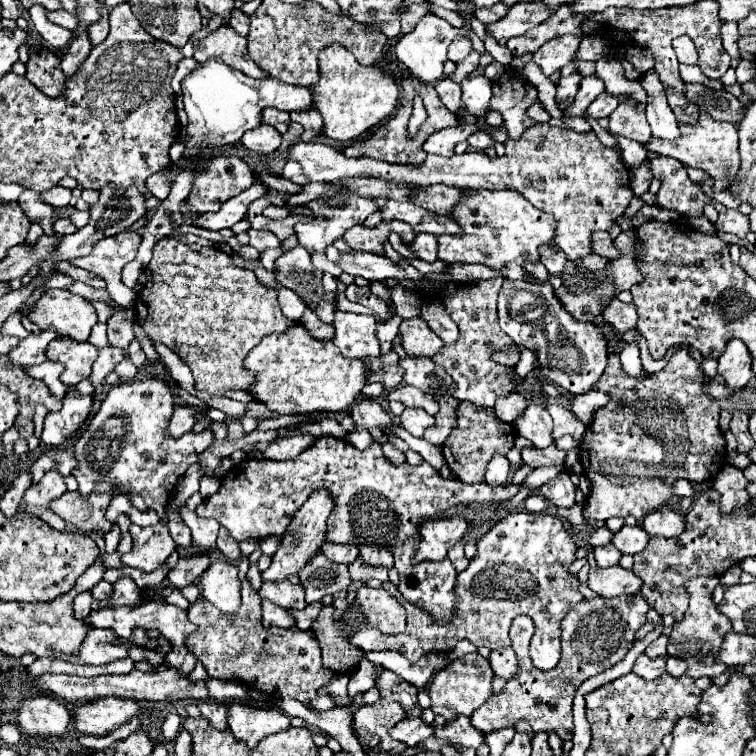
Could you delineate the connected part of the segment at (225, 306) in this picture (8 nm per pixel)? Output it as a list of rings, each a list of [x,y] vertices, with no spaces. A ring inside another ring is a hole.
[[[195,234],[179,238],[167,236],[159,240],[153,248],[153,260],[145,268],[145,276],[147,282],[135,300],[137,322],[145,328],[151,340],[175,350],[191,368],[193,378],[197,380],[197,390],[205,390],[209,394],[225,394],[229,388],[247,390],[253,384],[253,374],[243,368],[243,360],[249,350],[269,332],[285,332],[295,324],[283,316],[275,288],[263,286],[251,270],[235,268],[229,254],[215,250],[209,240]]]

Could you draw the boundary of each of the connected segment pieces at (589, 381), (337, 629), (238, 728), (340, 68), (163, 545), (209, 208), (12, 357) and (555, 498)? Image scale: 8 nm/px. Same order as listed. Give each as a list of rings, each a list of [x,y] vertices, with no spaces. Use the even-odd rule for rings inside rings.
[[[505,280],[499,292],[499,322],[501,330],[521,348],[529,348],[537,356],[537,364],[541,374],[551,380],[555,386],[569,394],[585,394],[591,390],[593,382],[599,380],[601,372],[607,364],[607,340],[597,324],[591,322],[575,322],[553,296],[553,288],[549,284],[533,286],[523,280]]]
[[[325,606],[325,610],[321,610],[315,618],[311,630],[319,640],[325,668],[333,670],[335,674],[349,674],[357,670],[359,662],[363,660],[363,652],[347,642],[347,636],[341,630],[341,622],[333,624],[331,614],[333,606]]]
[[[233,702],[227,710],[227,724],[235,738],[255,748],[261,738],[289,728],[289,718],[273,708],[253,708],[243,702]]]
[[[341,44],[323,48],[319,54],[319,82],[311,86],[313,106],[323,116],[323,134],[337,142],[359,138],[365,130],[389,118],[397,108],[399,88],[395,80],[377,66],[361,66]]]
[[[161,522],[149,528],[131,524],[129,534],[133,538],[133,548],[121,556],[121,562],[123,566],[133,566],[143,572],[153,572],[177,548],[169,534],[169,528]]]
[[[217,154],[217,156],[211,156],[203,164],[203,168],[199,168],[199,176],[195,176],[191,194],[187,196],[185,204],[187,204],[189,212],[195,212],[195,214],[217,212],[225,200],[237,196],[239,192],[251,188],[253,184],[255,184],[255,174],[253,174],[253,170],[249,168],[249,164],[245,160],[241,160],[239,156]]]
[[[53,328],[43,330],[41,334],[29,334],[25,340],[19,342],[13,352],[9,352],[9,362],[13,364],[39,364],[47,360],[47,344],[57,338]]]
[[[567,472],[543,484],[539,488],[539,494],[543,494],[543,498],[551,502],[555,508],[571,508],[575,504],[575,486]]]

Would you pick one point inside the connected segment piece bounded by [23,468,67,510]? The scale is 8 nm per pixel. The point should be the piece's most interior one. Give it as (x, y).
(51, 485)

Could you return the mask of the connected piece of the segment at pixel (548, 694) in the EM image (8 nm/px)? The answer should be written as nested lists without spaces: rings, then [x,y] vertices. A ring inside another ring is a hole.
[[[639,596],[617,598],[591,598],[575,604],[561,620],[561,658],[559,664],[545,672],[533,666],[529,658],[529,640],[535,633],[535,625],[528,616],[518,616],[511,626],[511,646],[519,660],[517,674],[507,682],[505,690],[491,696],[477,712],[469,716],[469,722],[479,732],[493,732],[513,726],[517,720],[527,720],[533,732],[555,732],[561,740],[573,738],[573,696],[575,690],[591,676],[615,666],[625,658],[633,646],[635,632],[647,622],[645,614],[649,604]]]

